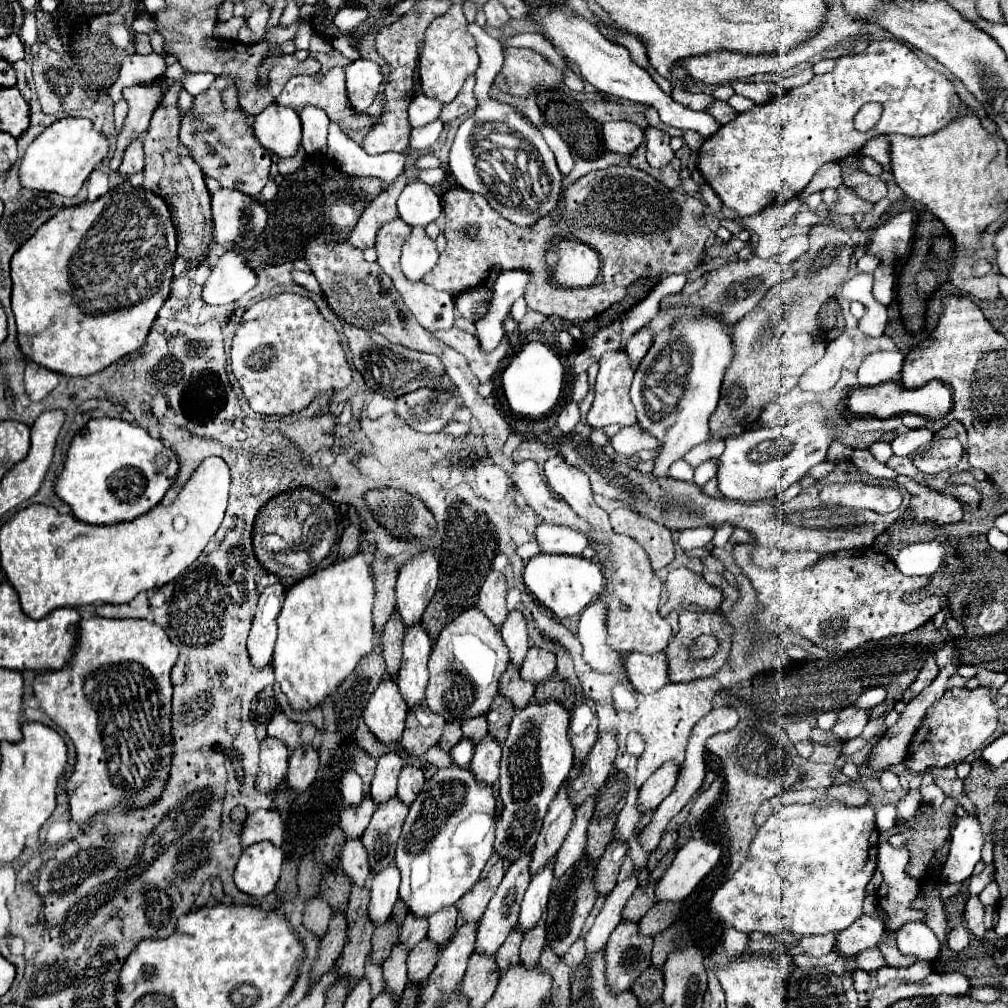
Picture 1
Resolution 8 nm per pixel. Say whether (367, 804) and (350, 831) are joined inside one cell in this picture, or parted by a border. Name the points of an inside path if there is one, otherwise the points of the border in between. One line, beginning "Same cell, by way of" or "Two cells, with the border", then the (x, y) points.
Same cell, by way of (354, 827)

